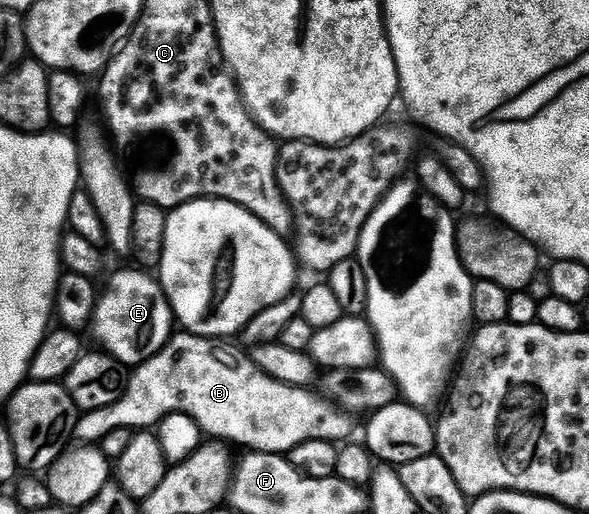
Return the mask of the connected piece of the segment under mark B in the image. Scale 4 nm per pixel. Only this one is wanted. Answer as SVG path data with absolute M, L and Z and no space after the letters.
M178 332L166 343L164 349L140 366L133 367L129 375L126 391L110 407L99 410L87 410L79 417L74 426L73 437L82 444L98 444L116 429L128 429L142 432L147 428L157 427L164 416L169 414L187 414L196 420L203 435L223 443L235 442L238 446L259 454L289 455L300 444L308 440L324 440L342 444L354 430L353 413L347 413L333 401L327 400L321 393L301 386L280 384L272 380L254 363L253 357L237 354L232 347L212 338L202 338L199 334Z

